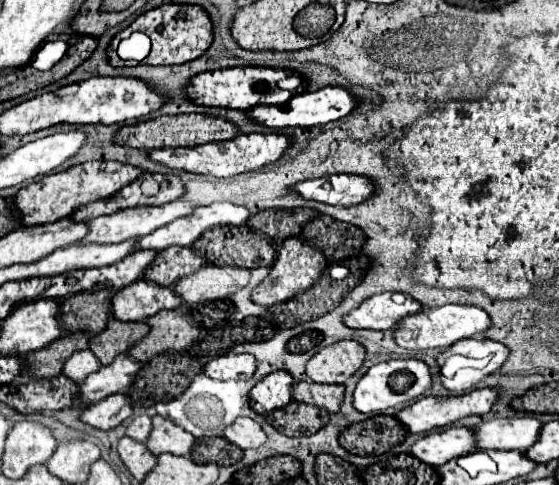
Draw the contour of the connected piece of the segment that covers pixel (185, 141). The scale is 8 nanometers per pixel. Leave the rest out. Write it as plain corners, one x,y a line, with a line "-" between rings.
190,113
190,115
176,115
176,117
156,117
150,121
136,123
136,125
124,125
116,131
114,143
150,151
150,149
162,149
162,147
196,147
208,141
226,141
236,135
238,135
238,129
224,119

